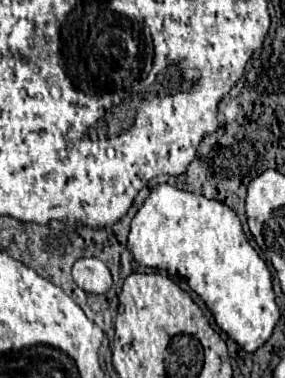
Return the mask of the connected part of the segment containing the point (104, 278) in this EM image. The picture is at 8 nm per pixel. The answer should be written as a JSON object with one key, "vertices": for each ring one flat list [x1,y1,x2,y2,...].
{"vertices":[[96,257,76,261,72,267,72,277,76,285,88,293,106,293,112,287,112,275,108,267]]}

